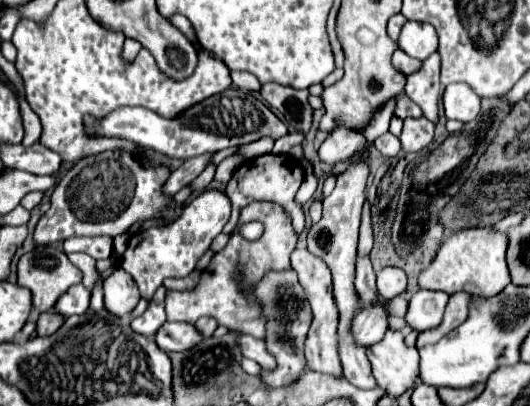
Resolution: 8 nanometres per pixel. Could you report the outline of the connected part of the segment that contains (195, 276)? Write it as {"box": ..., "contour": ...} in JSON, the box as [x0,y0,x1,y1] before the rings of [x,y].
{"box":[163,270,199,290],"contour":[[[195,270],[195,272],[191,272],[189,276],[185,276],[185,278],[167,278],[165,282],[163,282],[163,286],[167,288],[167,290],[189,290],[189,288],[195,288],[195,284],[199,282],[199,270]]]}

